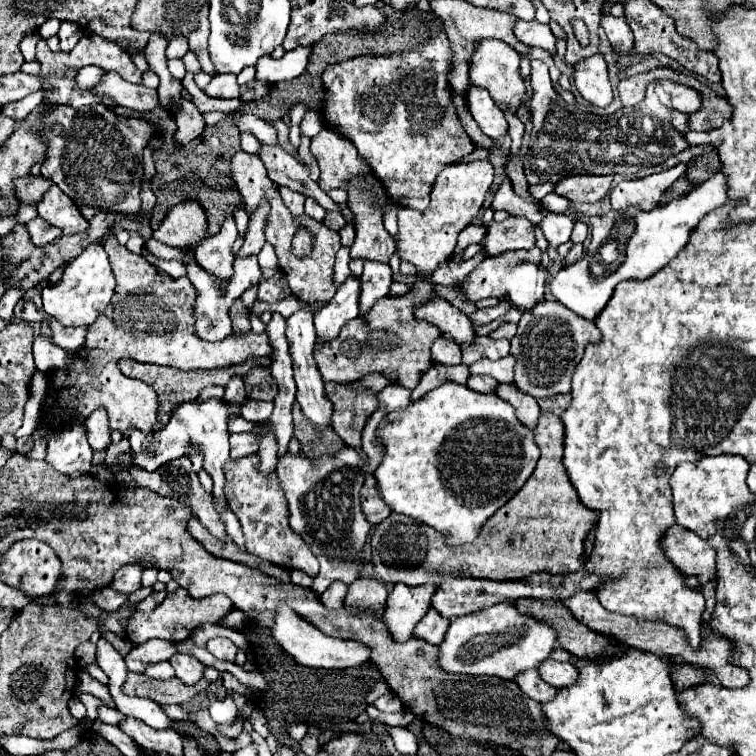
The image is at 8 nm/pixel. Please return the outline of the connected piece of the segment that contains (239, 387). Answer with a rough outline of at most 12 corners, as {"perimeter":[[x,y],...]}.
{"perimeter":[[233,377],[225,389],[227,403],[245,403],[245,385]]}

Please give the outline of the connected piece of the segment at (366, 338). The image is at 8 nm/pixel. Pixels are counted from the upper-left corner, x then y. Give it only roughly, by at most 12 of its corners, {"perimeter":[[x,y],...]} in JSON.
{"perimeter":[[431,283],[383,297],[315,343],[325,381],[379,371],[415,389],[439,329],[413,317]]}

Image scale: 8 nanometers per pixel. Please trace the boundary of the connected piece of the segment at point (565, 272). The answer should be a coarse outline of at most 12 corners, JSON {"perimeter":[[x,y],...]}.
{"perimeter":[[723,171],[651,211],[591,217],[591,243],[549,289],[593,321],[729,201]]}

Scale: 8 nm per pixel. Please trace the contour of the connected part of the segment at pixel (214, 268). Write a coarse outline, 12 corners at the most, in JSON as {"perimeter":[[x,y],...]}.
{"perimeter":[[229,217],[219,235],[203,237],[193,247],[201,267],[219,279],[231,277],[237,239]]}

